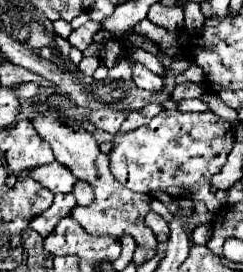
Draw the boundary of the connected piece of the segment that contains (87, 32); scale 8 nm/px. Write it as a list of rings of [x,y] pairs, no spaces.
[[[89,21],[89,23],[85,23],[83,27],[71,31],[71,35],[69,35],[69,43],[71,43],[73,47],[77,47],[79,51],[85,51],[85,49],[93,43],[93,35],[95,35],[99,29],[101,29],[101,23],[97,23],[97,21]]]

